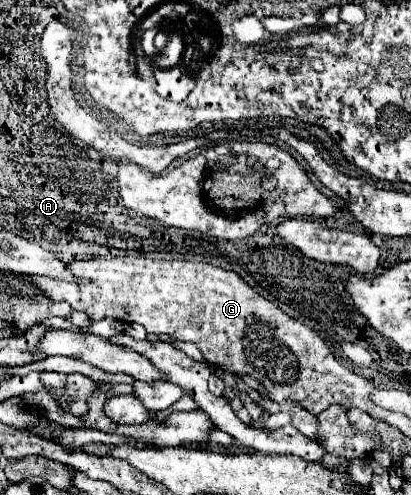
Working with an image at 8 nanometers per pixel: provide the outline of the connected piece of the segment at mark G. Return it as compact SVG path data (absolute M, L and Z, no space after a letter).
M101 257L101 259L87 259L87 261L71 261L71 263L67 263L67 271L71 271L71 273L77 275L79 279L87 279L87 281L85 281L85 283L69 283L69 281L57 281L57 279L51 279L51 277L33 277L33 275L25 275L25 277L19 277L19 279L21 279L23 283L29 283L33 289L37 289L37 291L39 291L41 295L45 295L49 301L67 301L75 311L85 311L85 313L89 313L95 321L99 321L101 317L113 317L113 319L125 321L125 323L139 323L139 325L145 327L147 333L153 333L153 335L167 333L167 335L173 335L177 341L191 341L191 343L195 343L195 345L199 347L199 351L203 353L203 357L205 357L207 363L217 365L217 367L221 367L221 369L225 369L225 371L231 371L231 373L245 373L245 375L257 379L257 381L269 391L269 397L271 397L273 401L277 401L277 403L287 401L287 399L295 399L295 401L299 401L303 407L307 407L307 409L309 409L311 413L315 413L315 415L319 415L321 411L325 411L325 409L327 409L329 405L333 405L333 403L337 403L337 405L341 405L341 407L347 407L347 409L357 407L357 409L361 409L361 411L365 411L365 413L369 413L369 415L375 413L375 411L373 411L375 405L369 403L369 395L371 395L373 391L377 391L377 387L373 385L373 381L369 381L369 379L357 375L355 371L347 369L347 367L339 361L337 351L335 351L335 355L333 355L333 351L329 349L329 345L327 345L311 327L305 327L305 323L299 323L297 319L293 319L293 317L289 317L287 313L283 313L279 307L275 307L271 301L267 301L267 299L261 297L255 289L251 289L251 287L249 287L237 273L233 273L233 271L225 271L225 269L213 267L213 265L209 265L209 263L195 263L195 261L157 261L157 259L147 259L147 257L115 257L115 259L111 259L111 257Z

